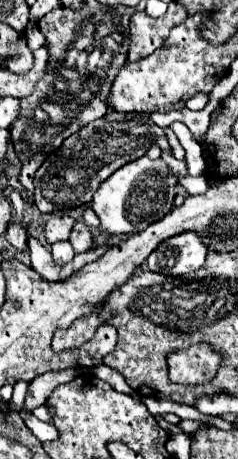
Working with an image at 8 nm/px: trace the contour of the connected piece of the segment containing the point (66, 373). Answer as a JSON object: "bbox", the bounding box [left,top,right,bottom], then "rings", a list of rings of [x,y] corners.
{"bbox":[24,369,78,411],"rings":[[[64,369],[64,371],[56,371],[56,373],[48,373],[48,375],[40,375],[36,379],[30,381],[28,385],[28,395],[24,401],[24,409],[32,411],[40,405],[46,403],[48,395],[52,393],[52,387],[60,385],[60,383],[68,383],[78,375],[78,369]]]}

